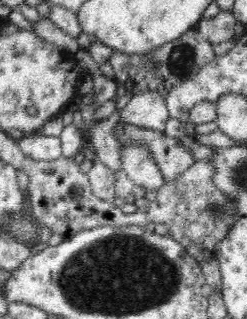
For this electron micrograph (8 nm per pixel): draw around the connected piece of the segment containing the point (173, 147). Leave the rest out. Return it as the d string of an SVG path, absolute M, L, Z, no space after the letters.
M118 122L115 136L120 144L140 141L153 156L165 181L175 181L196 163L193 154L177 138L169 137L166 132Z

